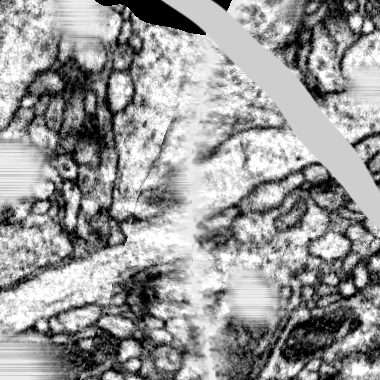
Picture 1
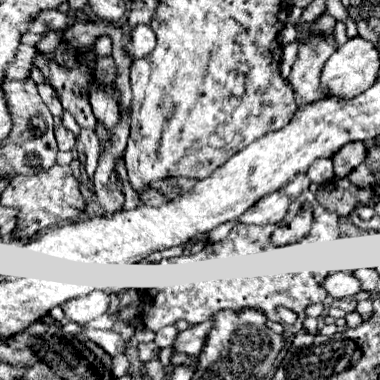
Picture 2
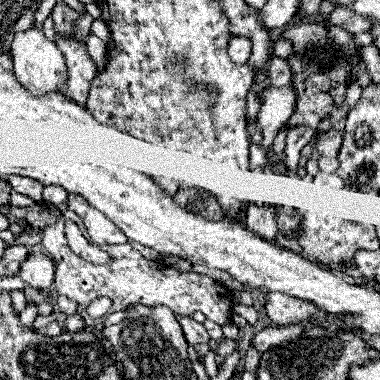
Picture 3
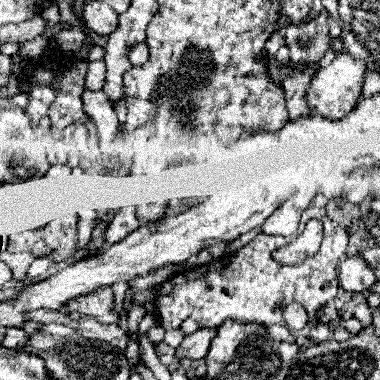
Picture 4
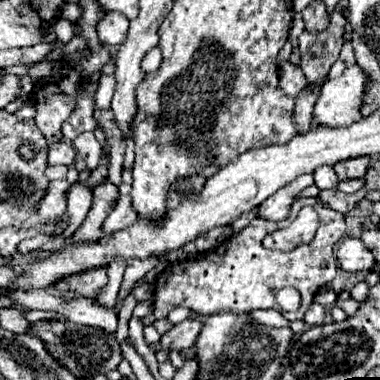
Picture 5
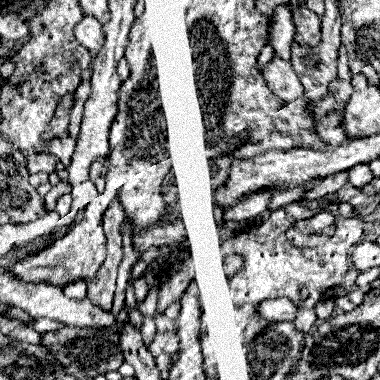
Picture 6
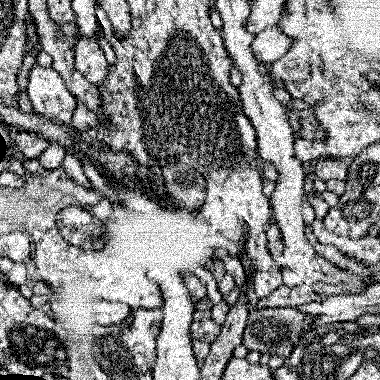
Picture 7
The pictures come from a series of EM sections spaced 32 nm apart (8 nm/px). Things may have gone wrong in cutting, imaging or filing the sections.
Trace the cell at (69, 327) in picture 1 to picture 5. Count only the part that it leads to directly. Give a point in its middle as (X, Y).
(87, 285)

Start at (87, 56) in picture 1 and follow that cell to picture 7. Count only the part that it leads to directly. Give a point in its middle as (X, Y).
(269, 45)

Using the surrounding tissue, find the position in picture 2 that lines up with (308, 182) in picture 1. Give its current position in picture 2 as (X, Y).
(312, 185)

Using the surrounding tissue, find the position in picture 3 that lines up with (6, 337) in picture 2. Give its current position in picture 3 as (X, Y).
(375, 341)

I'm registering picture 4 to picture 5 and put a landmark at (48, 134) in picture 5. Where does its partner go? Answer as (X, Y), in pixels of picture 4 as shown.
(36, 125)

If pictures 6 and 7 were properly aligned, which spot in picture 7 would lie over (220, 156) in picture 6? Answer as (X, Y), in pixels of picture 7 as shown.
(172, 163)

